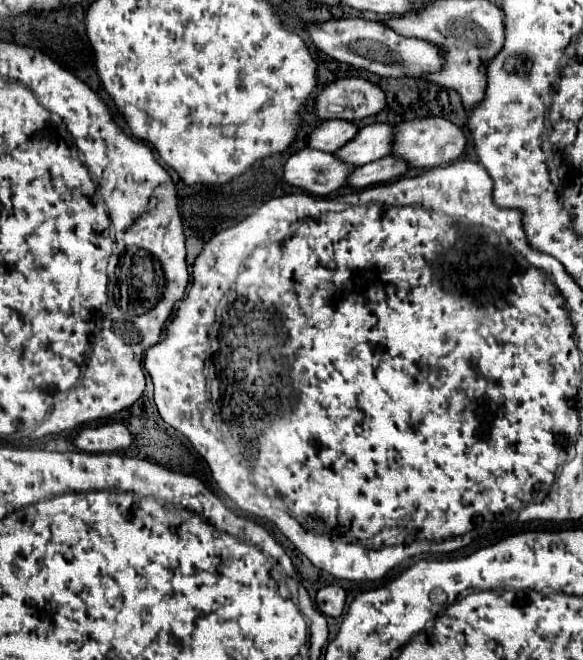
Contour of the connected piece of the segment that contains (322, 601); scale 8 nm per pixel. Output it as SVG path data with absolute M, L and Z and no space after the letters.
M336 584L326 586L326 588L318 590L316 604L318 604L320 612L324 612L326 616L338 618L344 610L344 604L346 604L346 592L344 592L344 588L340 588Z

